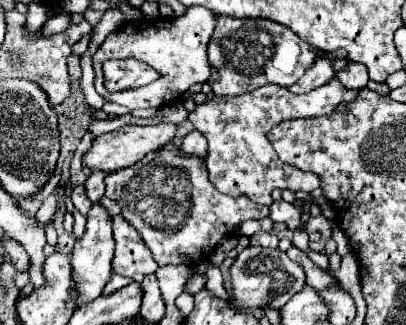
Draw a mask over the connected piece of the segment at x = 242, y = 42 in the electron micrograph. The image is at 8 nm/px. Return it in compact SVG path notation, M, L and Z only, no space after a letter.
M217 17L215 31L207 45L207 59L211 65L209 83L215 95L235 97L267 83L281 87L293 85L317 59L319 51L295 37L291 29L267 19L235 19Z

